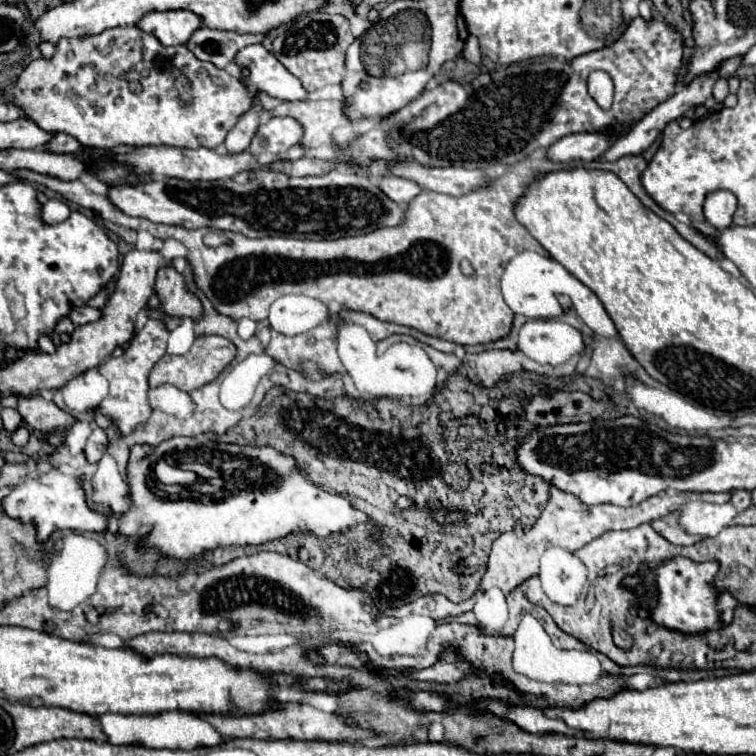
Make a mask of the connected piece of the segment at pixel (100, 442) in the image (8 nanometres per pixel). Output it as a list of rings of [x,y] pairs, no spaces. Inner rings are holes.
[[[93,427],[89,439],[87,439],[87,445],[85,445],[85,455],[87,455],[87,461],[89,463],[97,463],[103,453],[107,451],[107,445],[109,445],[109,439],[107,439],[107,433],[101,429],[101,427]]]

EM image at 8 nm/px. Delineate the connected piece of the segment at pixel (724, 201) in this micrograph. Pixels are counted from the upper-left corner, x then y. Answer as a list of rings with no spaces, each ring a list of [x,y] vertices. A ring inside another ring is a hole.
[[[713,191],[705,197],[703,205],[705,219],[717,229],[723,229],[723,225],[733,223],[735,209],[737,209],[737,199],[731,191]]]

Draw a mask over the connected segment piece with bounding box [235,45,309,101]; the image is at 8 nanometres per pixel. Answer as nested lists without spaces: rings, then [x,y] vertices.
[[[247,45],[237,53],[235,63],[247,65],[251,69],[249,83],[271,97],[283,101],[305,101],[309,95],[301,81],[291,75],[263,45]]]

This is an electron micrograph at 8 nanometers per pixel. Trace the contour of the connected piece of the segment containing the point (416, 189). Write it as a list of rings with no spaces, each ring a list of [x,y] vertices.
[[[387,175],[381,183],[383,193],[387,193],[387,197],[391,197],[393,201],[399,201],[399,205],[407,205],[413,197],[417,197],[423,189],[409,179],[403,177],[395,177],[395,175]]]

